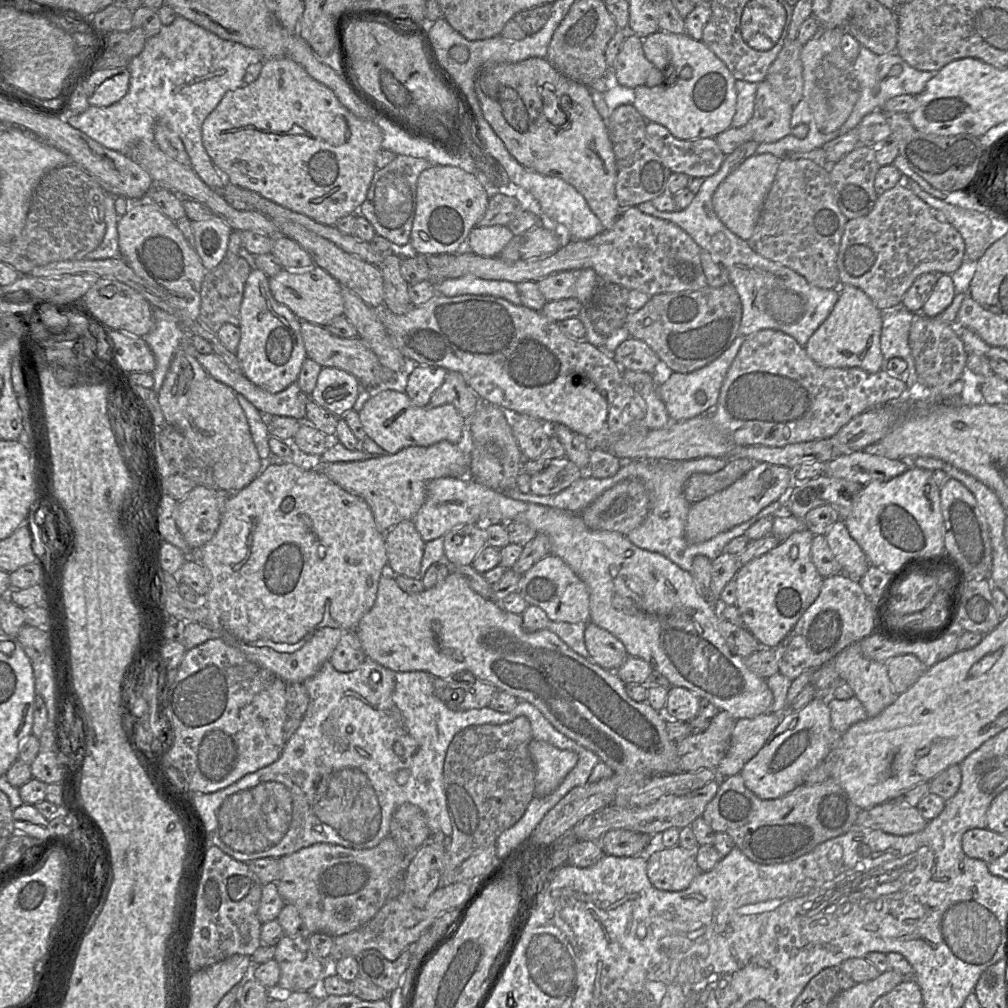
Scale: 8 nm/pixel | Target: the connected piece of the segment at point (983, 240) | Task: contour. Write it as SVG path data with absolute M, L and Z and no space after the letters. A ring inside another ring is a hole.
M902 175L898 184L909 188L937 215L958 230L965 243L963 261L978 261L991 245L991 222L984 213L951 205L944 200L935 198L906 176Z

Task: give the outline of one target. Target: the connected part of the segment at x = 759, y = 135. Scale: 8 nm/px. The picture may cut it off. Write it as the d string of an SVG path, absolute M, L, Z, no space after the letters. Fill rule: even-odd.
M764 80L758 84L752 118L742 127L730 127L717 135L718 146L728 155L748 141L758 144L776 142L790 133L793 109L794 106Z

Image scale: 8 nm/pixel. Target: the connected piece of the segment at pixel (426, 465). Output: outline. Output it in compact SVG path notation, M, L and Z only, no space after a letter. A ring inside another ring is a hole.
M443 440L430 446L407 447L395 454L375 455L361 461L319 462L312 469L362 498L369 506L379 531L386 533L401 521L414 519L425 501L430 481L441 477L466 478L470 474L470 463L470 454L458 444Z

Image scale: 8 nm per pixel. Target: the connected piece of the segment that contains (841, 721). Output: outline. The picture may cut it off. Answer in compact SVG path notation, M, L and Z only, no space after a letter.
M856 696L846 700L820 699L827 703L830 709L831 727L840 734L853 724L868 718L867 713Z

